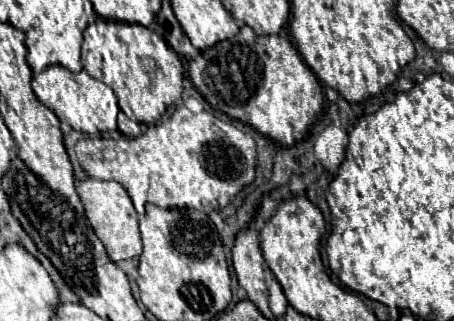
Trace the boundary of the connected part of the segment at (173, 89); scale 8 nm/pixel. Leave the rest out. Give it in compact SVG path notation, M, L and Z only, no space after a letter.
M103 18L89 24L83 36L81 60L85 70L95 80L111 86L117 98L123 98L131 106L139 122L151 124L159 120L171 104L181 100L183 64L163 36L141 24L119 24Z

